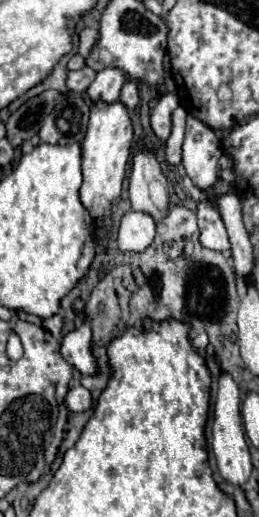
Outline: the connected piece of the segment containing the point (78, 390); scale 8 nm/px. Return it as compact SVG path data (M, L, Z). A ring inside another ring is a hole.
M76 385L68 391L68 397L66 397L66 407L72 411L72 413L82 413L82 411L88 411L92 407L92 395L86 387L82 385Z

